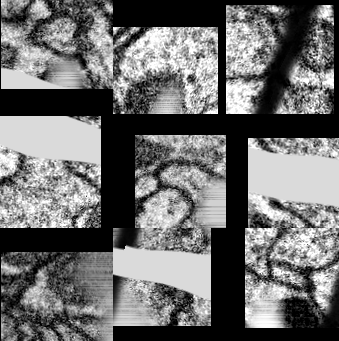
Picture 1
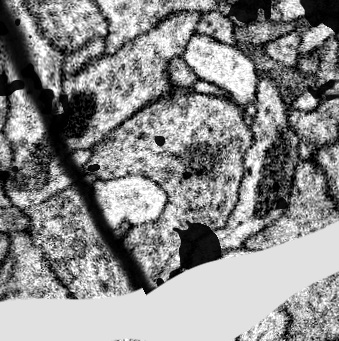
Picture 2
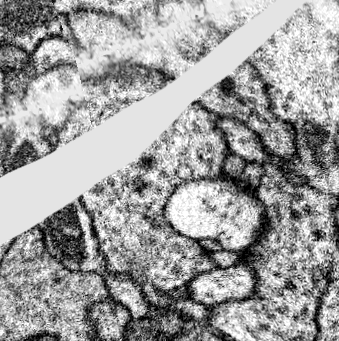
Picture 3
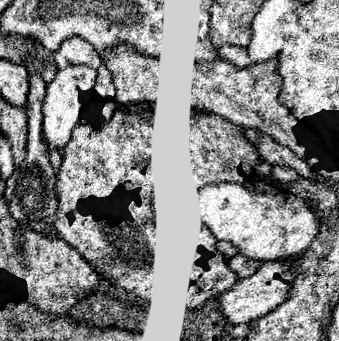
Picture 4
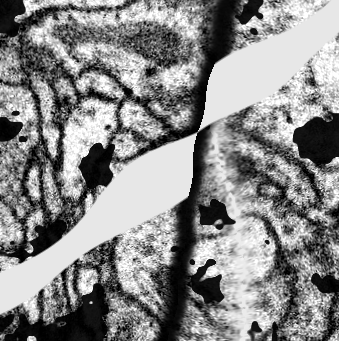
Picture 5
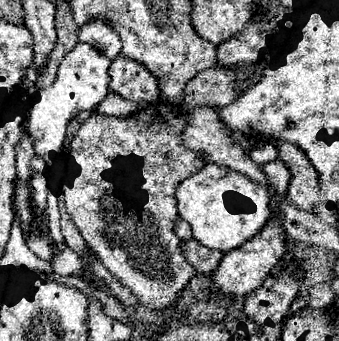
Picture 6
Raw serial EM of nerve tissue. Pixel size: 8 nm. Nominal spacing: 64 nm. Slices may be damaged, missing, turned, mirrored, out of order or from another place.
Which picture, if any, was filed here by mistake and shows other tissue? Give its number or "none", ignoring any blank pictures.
none

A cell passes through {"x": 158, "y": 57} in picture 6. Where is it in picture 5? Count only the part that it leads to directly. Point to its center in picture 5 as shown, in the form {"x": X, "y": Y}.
{"x": 152, "y": 44}

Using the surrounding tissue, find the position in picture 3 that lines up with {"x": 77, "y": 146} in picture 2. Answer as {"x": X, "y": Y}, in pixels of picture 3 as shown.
{"x": 229, "y": 109}

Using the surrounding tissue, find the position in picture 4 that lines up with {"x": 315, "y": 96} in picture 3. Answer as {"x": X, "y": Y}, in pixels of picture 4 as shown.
{"x": 332, "y": 100}

